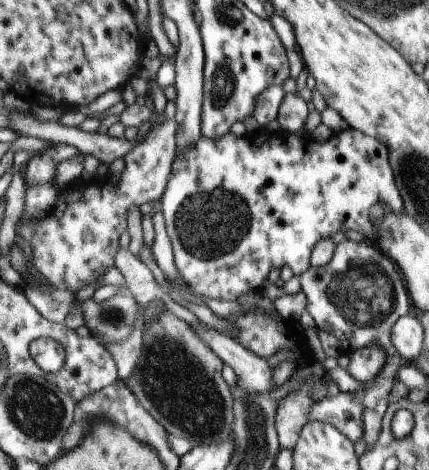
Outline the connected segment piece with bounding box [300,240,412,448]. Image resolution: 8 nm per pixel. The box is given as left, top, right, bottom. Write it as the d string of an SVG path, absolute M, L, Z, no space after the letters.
M345 240L334 247L334 256L332 260L323 267L312 268L305 272L300 278L302 290L307 296L307 312L314 323L315 330L321 330L333 335L339 342L339 351L341 354L351 355L357 349L364 349L376 345L384 353L384 364L380 372L372 379L373 384L365 389L361 394L361 407L363 410L363 432L366 448L371 447L378 436L380 423L385 413L387 405L387 396L396 380L397 370L402 366L404 360L397 353L390 340L390 331L393 324L400 318L405 317L412 306L408 293L405 290L405 284L401 278L396 265L383 254L375 244L367 244L367 241L353 242Z

